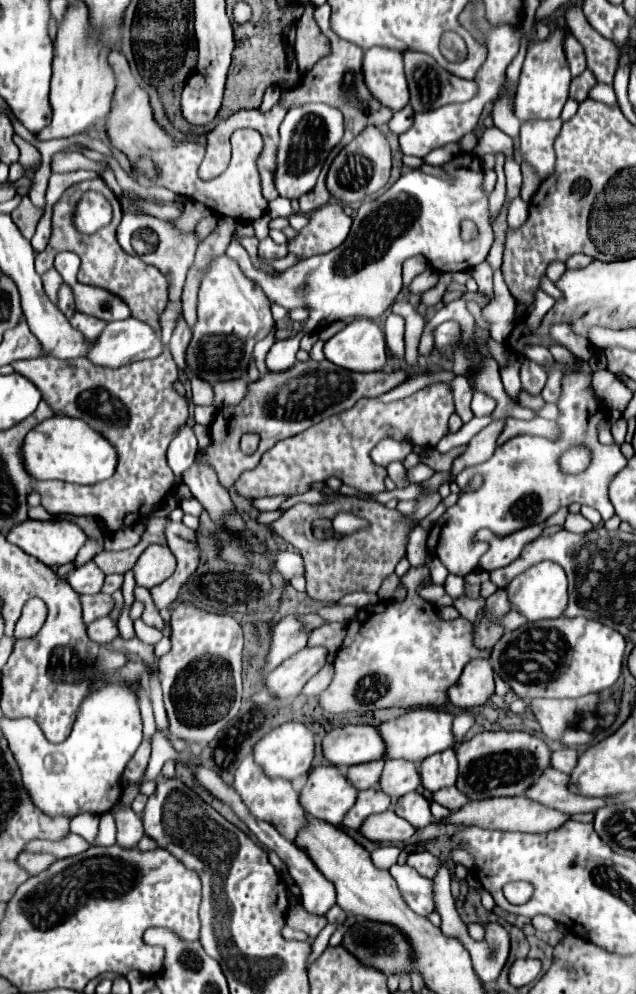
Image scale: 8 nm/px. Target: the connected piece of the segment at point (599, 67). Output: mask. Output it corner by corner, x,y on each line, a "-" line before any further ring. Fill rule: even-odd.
570,6
566,10
566,22
570,32
582,42
584,50
586,50
586,60
588,60
588,68
592,68
592,72
596,74
598,82
604,84
612,84
614,80
614,72
618,68
618,54
620,50
614,46
614,42
602,38
586,20
582,14
582,8
578,6

